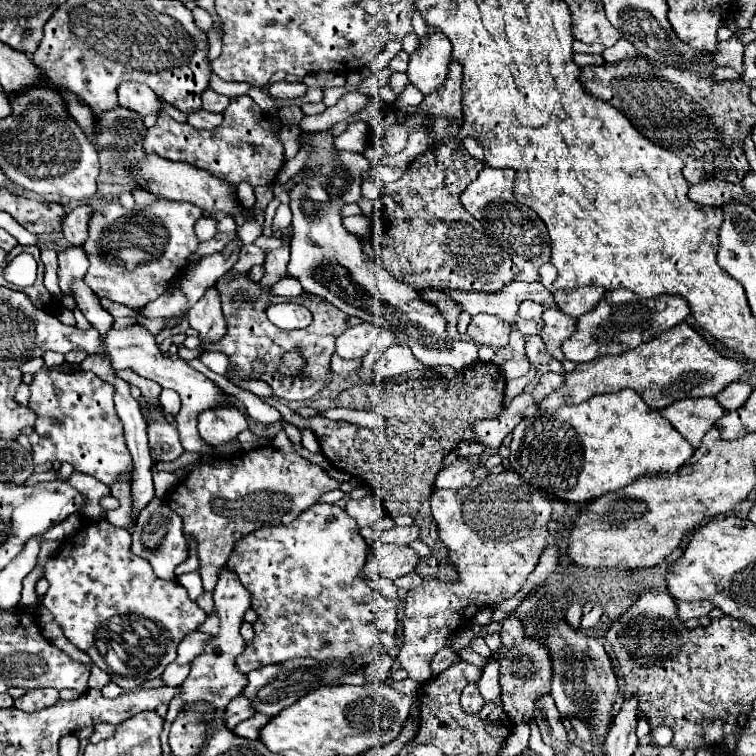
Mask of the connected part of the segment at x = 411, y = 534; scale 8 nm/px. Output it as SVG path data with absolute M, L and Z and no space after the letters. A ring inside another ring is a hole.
M393 526L391 530L385 530L381 534L383 542L393 542L393 544L411 544L413 540L419 538L419 526Z

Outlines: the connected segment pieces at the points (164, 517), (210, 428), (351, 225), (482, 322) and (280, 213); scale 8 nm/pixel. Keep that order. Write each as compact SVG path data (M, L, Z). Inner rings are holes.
M153 498L141 512L137 524L135 524L135 530L133 530L133 546L131 550L145 558L151 566L153 566L153 572L163 578L163 580L175 580L173 576L173 570L175 566L179 566L181 562L187 560L187 542L183 538L183 532L181 532L181 520L179 516L159 498Z
M223 404L223 408L209 408L199 414L199 434L209 446L233 440L245 428L247 418L235 404Z
M349 216L349 218L343 218L343 226L349 232L353 232L353 234L369 236L369 224L367 224L367 218L365 216Z
M477 314L471 318L471 324L467 328L467 334L471 336L471 340L479 346L487 344L493 348L501 348L507 346L509 342L509 332L511 326L497 318L497 316L489 316L489 314Z
M281 204L281 206L277 208L275 220L273 220L273 236L275 236L275 238L281 238L285 228L289 228L289 206L287 206L287 204Z

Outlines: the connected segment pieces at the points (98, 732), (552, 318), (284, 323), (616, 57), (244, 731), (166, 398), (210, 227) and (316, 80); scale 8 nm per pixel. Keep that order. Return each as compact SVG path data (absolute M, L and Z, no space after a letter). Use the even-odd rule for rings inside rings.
M101 723L94 726L94 733L89 738L91 743L98 743L113 736L116 726L108 723Z
M547 308L543 312L543 330L541 330L541 338L545 342L545 348L549 350L549 354L563 362L565 356L561 352L561 344L563 340L571 338L571 334L575 332L575 320L571 316L565 316L559 308Z
M271 304L267 308L267 318L283 328L283 330L299 330L299 328L307 328L311 324L311 312L305 306L299 304Z
M621 38L615 46L611 46L611 48L605 48L605 52L603 52L603 58L605 58L605 62L621 62L621 60L627 60L627 58L635 58L637 56L637 48L629 42L629 40L625 40L625 38Z
M255 714L255 716L239 722L233 732L235 732L235 736L243 736L243 738L247 738L247 740L257 740L257 738L259 738L259 730L261 730L267 722L269 722L267 716Z
M163 390L161 396L159 396L159 402L161 402L161 406L165 408L167 414L173 414L173 416L179 414L179 394L177 392Z
M201 216L197 222L195 222L195 236L205 242L205 240L211 240L217 232L217 220L215 218L207 218L207 216Z
M317 72L317 74L307 74L301 80L307 88L319 86L319 88L331 88L331 86L345 86L345 76L335 74L335 72Z

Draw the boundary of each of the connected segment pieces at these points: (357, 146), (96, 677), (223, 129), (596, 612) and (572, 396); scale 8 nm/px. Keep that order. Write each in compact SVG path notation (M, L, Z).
M351 122L349 128L337 136L335 148L337 150L355 150L355 152L365 152L367 148L367 122Z
M91 664L91 676L89 676L89 688L95 688L95 690L101 690L107 682L111 682L109 674L103 672L101 668L97 668L95 664Z
M235 96L223 112L225 120L215 130L197 130L189 124L179 124L167 114L159 114L155 126L147 130L145 154L157 154L167 160L187 162L197 168L209 170L221 180L237 186L239 182L249 182L251 186L273 184L279 170L283 168L283 146L279 138L273 136L273 118L263 114L251 96Z
M595 606L589 614L583 614L583 618L581 618L581 628L583 628L583 630L593 628L593 626L599 622L601 614L603 614L603 608L599 608L599 606Z
M687 322L673 326L671 330L659 334L651 342L643 342L633 350L619 356L603 356L591 362L581 362L573 372L565 374L563 388L551 392L551 396L539 402L541 408L559 408L563 404L581 404L595 394L619 392L623 388L635 390L651 408L661 410L667 404L683 398L715 396L727 384L741 378L747 362L729 360L721 356L713 346L709 346Z

